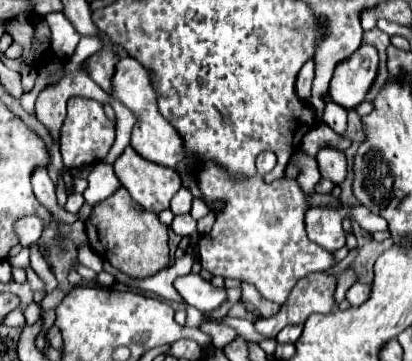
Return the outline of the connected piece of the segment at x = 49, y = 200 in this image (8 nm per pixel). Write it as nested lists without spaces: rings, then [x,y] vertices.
[[[36,167],[36,171],[32,173],[32,187],[34,187],[34,195],[36,199],[48,209],[52,211],[56,217],[64,217],[62,209],[56,203],[56,193],[54,193],[54,183],[48,177],[48,171],[44,167]]]

